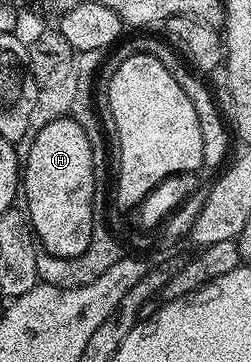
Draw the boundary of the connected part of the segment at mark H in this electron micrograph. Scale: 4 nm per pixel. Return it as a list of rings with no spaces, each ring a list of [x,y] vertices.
[[[65,115],[62,121],[47,120],[47,125],[33,134],[30,150],[24,153],[24,172],[20,177],[20,189],[26,193],[25,212],[34,230],[37,244],[57,257],[75,257],[88,247],[96,228],[94,222],[94,145],[91,134],[84,132],[79,123]]]

